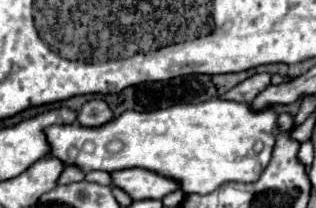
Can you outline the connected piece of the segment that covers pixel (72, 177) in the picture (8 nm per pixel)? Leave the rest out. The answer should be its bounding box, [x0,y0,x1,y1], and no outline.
[58,166,84,184]

